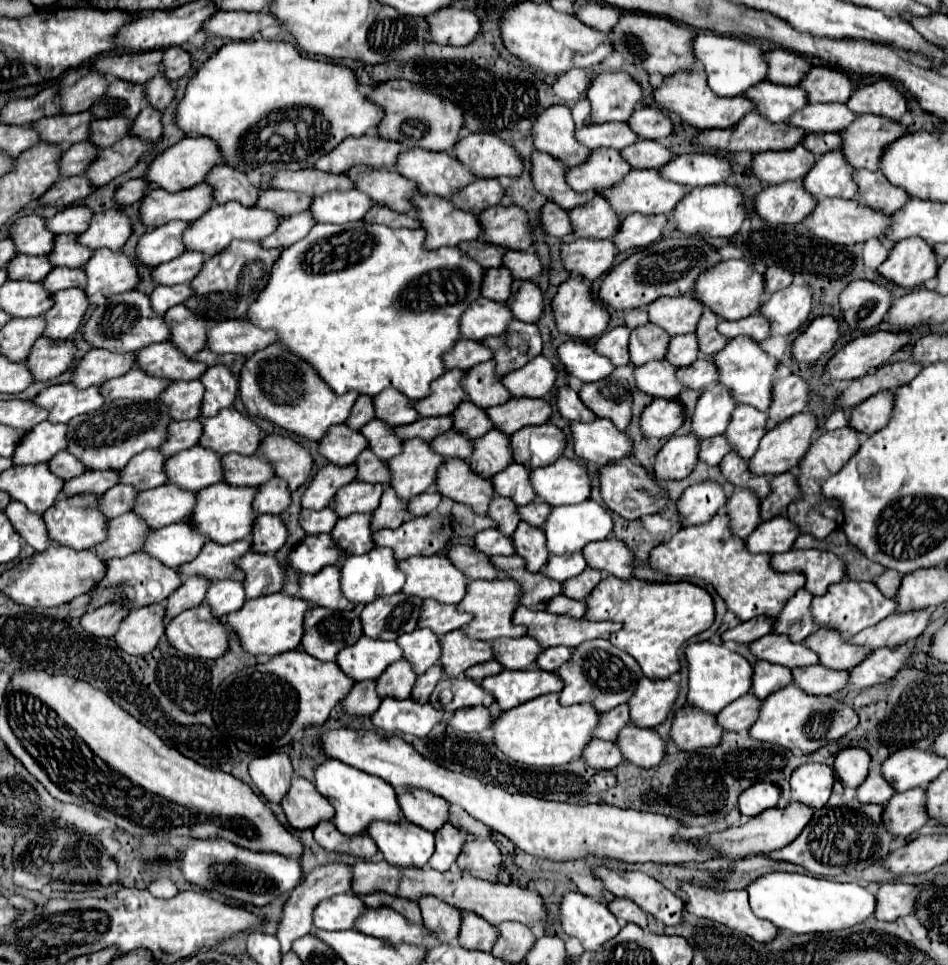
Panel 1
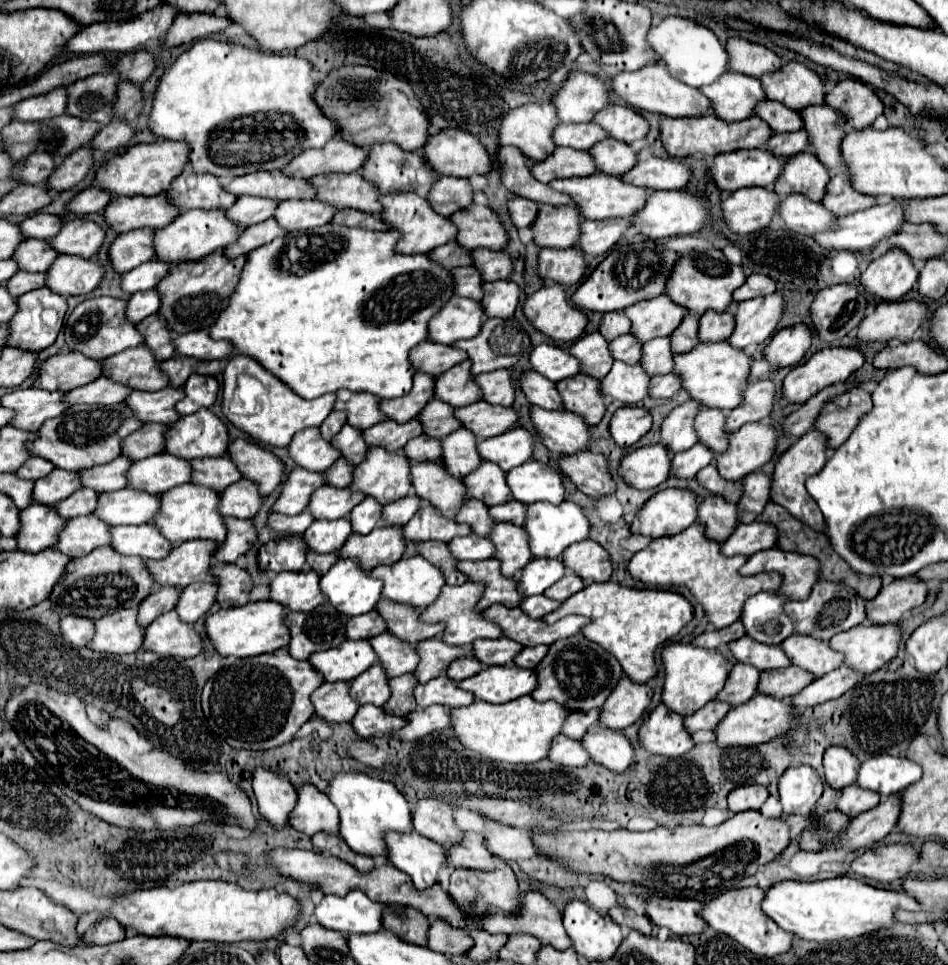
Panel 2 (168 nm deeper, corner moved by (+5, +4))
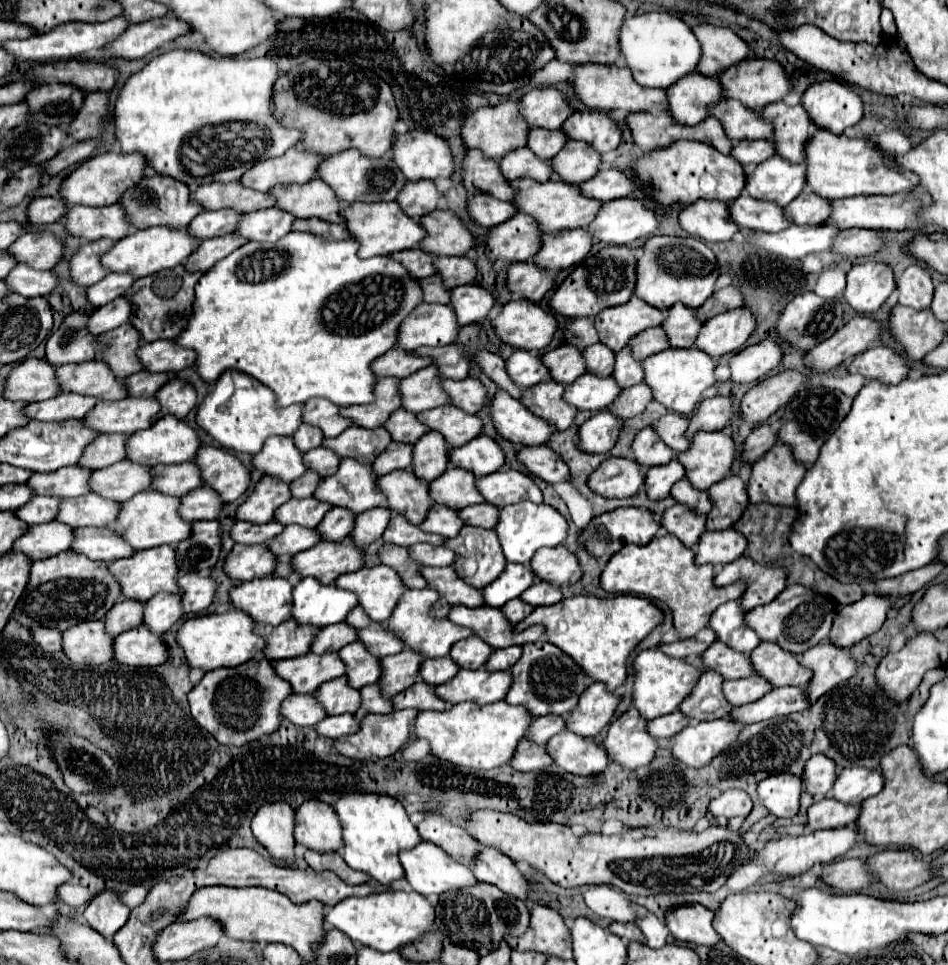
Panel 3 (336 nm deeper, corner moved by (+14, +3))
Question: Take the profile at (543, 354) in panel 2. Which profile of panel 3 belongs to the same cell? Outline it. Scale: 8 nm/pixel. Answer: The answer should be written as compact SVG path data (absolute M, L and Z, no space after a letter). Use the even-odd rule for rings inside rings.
M514 351L506 359L506 373L510 373L514 385L518 387L532 387L550 377L548 369L542 365L540 357L530 351Z

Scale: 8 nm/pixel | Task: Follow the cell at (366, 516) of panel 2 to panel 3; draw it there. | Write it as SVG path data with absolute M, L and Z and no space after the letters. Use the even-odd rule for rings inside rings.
M332 507L316 529L322 533L324 541L346 541L348 535L352 533L352 527L354 527L354 513L340 507Z

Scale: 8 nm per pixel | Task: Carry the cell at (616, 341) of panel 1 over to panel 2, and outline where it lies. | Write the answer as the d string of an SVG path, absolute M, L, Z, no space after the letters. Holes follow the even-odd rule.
M601 332L585 334L579 338L569 352L583 362L583 372L593 378L603 378L611 370L613 356L609 352L609 340Z

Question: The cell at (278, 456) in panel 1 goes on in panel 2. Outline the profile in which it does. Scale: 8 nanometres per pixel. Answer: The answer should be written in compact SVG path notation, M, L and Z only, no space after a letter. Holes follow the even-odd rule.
M233 440L229 444L229 456L245 478L259 484L263 496L269 496L283 482L283 462L271 450L253 440Z

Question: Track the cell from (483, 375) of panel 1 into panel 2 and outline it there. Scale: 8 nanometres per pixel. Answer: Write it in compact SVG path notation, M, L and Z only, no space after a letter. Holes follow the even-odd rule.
M471 360L453 366L449 372L443 372L443 376L437 376L435 380L435 398L453 404L453 408L479 402L481 396L483 392L471 374Z

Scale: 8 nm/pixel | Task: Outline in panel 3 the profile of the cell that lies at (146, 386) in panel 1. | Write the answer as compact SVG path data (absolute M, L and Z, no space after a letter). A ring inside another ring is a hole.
M58 393L52 399L30 403L24 409L28 419L36 421L66 421L66 419L82 419L98 401L94 397L84 397L78 393Z

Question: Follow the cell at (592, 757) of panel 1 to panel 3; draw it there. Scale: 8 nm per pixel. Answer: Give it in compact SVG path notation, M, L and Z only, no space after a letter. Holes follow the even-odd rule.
M520 741L514 757L510 759L510 765L518 771L538 771L550 767L552 759L542 745L536 745L532 741Z

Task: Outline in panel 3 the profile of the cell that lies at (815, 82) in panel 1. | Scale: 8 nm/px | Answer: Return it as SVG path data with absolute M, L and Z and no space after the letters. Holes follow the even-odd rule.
M754 59L730 65L730 69L724 69L716 77L718 81L722 79L726 97L738 99L750 109L762 109L774 101L780 101L792 89L782 65L770 59Z

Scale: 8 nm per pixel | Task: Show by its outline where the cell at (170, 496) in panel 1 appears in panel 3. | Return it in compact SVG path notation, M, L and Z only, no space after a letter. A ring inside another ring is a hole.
M88 493L74 499L62 499L62 505L58 507L56 521L70 525L70 527L106 527L110 525L118 515L118 503L104 499L96 493Z

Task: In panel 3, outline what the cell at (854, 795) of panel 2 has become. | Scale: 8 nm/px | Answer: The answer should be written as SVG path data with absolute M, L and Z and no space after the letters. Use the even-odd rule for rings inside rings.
M826 797L808 807L808 827L812 831L846 827L856 821L858 809L860 809L858 805L844 805L844 803L838 803L836 799Z

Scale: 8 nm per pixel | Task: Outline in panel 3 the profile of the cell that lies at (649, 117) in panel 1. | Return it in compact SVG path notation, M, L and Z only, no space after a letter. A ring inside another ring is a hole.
M584 109L584 111L572 113L564 121L562 131L566 133L568 139L588 143L600 155L616 149L622 141L622 135L616 123L606 113L600 113L600 111Z

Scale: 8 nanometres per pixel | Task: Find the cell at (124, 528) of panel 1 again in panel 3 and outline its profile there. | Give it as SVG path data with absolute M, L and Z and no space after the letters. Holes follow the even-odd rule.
M58 521L42 523L42 525L32 525L26 529L18 541L14 541L14 551L22 551L28 559L38 561L38 559L48 559L52 555L58 555L62 551L70 549L74 535L68 525L62 525Z

